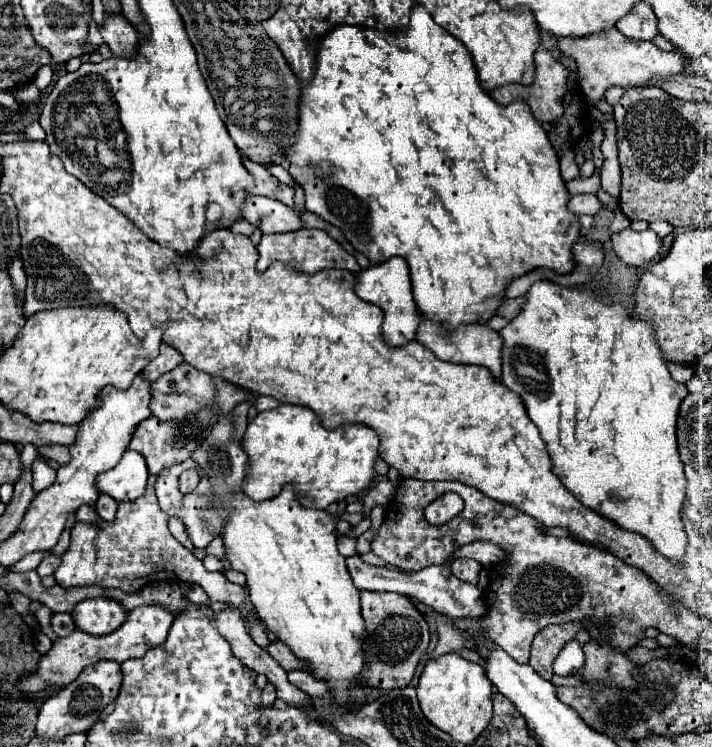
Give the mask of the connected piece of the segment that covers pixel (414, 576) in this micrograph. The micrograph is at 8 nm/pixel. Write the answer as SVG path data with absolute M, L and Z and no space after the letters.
M357 555L347 557L347 569L353 577L353 583L357 589L367 589L367 591L393 591L393 593L401 593L407 597L417 597L421 603L439 609L439 613L447 613L449 617L481 617L487 611L485 599L483 599L483 591L479 591L477 585L471 585L467 581L457 579L449 565L441 565L441 567L425 567L417 573L405 573L399 569L391 569L391 567L373 567L363 563Z

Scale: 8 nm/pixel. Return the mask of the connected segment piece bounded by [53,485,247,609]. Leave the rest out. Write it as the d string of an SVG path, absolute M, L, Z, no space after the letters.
M149 485L143 497L119 503L115 521L107 523L99 519L97 523L75 523L71 529L71 545L53 577L61 587L95 585L121 589L125 593L137 591L151 581L187 581L201 585L209 601L225 601L237 609L245 609L245 589L227 581L223 573L209 573L203 561L171 535L167 523L169 515L161 511L155 489Z

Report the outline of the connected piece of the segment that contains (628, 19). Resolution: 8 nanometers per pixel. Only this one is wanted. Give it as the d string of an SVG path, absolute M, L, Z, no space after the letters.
M637 1L631 11L619 19L617 29L627 35L629 39L645 39L651 41L659 31L657 31L657 17L645 1Z

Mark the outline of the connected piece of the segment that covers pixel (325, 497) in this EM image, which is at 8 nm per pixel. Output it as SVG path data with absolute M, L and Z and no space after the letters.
M279 405L269 411L257 413L255 419L249 421L249 427L243 435L243 447L249 455L249 471L245 479L245 493L253 501L263 501L275 497L285 483L297 485L299 501L307 507L327 509L327 505L335 501L343 501L349 495L361 495L377 477L375 461L379 459L379 435L363 425L363 423L347 423L335 429L325 429L319 419L315 419L313 411L301 405Z

